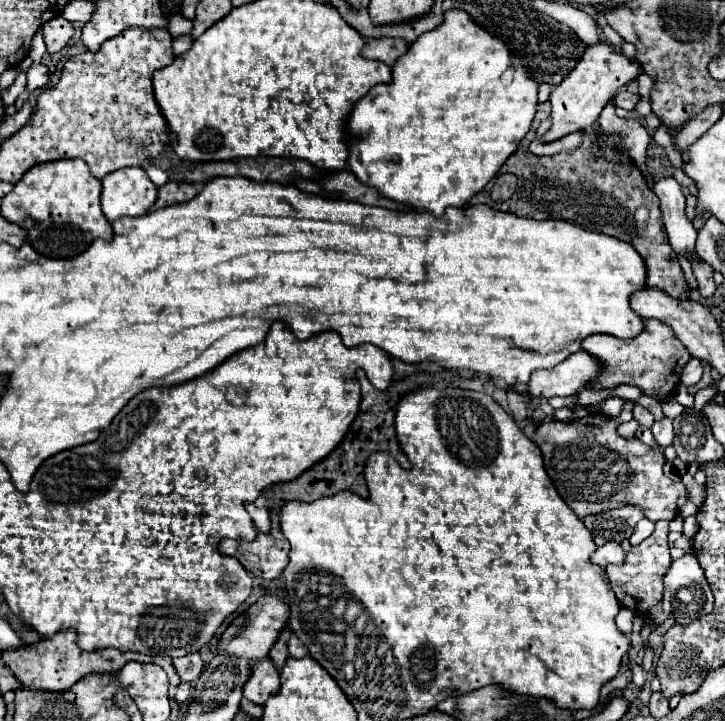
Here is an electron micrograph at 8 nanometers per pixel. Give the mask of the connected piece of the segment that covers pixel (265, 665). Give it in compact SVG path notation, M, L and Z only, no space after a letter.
M269 658L255 662L253 664L253 672L249 682L245 684L243 696L253 702L253 704L265 704L265 700L273 694L277 694L279 690L279 672L277 668L271 664Z

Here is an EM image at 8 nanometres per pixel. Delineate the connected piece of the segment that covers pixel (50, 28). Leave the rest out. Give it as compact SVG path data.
M57 16L53 20L49 20L45 26L43 26L43 32L45 32L45 44L47 44L47 52L55 54L59 52L67 42L71 42L73 34L75 34L75 28L71 22L67 22L63 16Z

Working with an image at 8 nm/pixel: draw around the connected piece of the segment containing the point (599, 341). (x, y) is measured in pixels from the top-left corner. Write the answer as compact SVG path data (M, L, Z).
M645 320L645 330L631 340L609 338L609 334L589 336L585 338L581 350L597 358L597 362L601 364L601 372L597 380L591 384L593 390L609 390L621 384L629 384L629 386L637 386L645 396L651 396L655 400L667 400L669 396L673 396L681 376L679 370L691 358L685 346L681 346L681 342L673 338L673 332L669 330L669 326L661 326L661 322L655 322L655 320Z

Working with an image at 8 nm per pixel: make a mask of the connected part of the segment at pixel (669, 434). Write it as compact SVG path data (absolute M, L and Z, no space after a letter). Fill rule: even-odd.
M663 418L663 420L655 422L651 430L653 430L653 436L655 436L655 440L661 448L665 448L673 442L673 422L669 418Z

